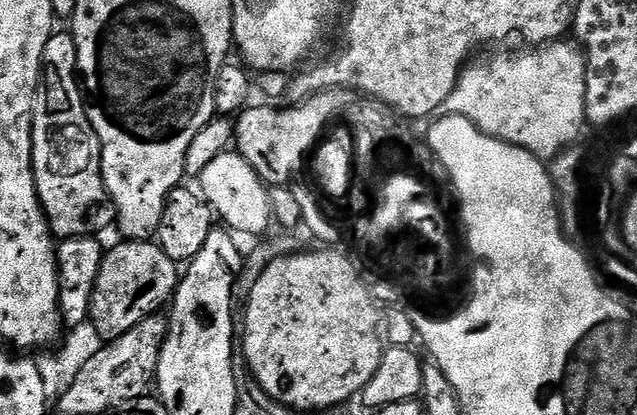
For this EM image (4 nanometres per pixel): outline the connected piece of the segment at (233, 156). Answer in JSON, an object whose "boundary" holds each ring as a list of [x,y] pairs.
{"boundary":[[[229,150],[218,154],[218,158],[214,158],[214,162],[206,166],[206,170],[202,170],[198,184],[199,191],[208,201],[213,213],[219,219],[221,216],[225,220],[223,223],[233,233],[249,232],[256,238],[269,231],[268,223],[271,225],[274,220],[269,185],[265,184],[261,176],[252,169],[250,162],[246,162],[246,158],[242,158],[239,152]]]}

